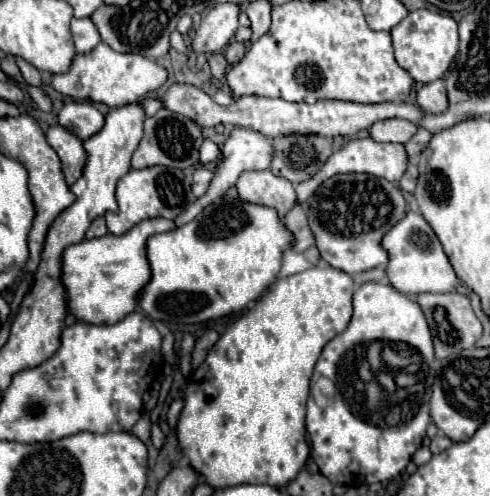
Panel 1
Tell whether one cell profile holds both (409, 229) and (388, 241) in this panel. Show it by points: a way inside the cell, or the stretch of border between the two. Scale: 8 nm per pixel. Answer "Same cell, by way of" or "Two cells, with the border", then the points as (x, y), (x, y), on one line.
Same cell, by way of (398, 235)

